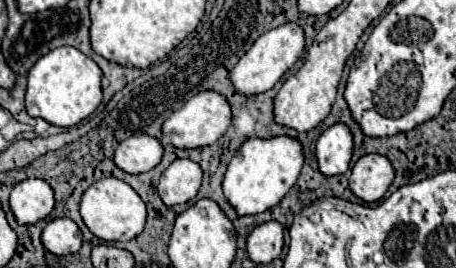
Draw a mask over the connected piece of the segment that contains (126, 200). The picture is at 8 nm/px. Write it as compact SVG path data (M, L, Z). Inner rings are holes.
M104 177L90 185L82 195L80 213L86 227L104 241L130 241L142 233L146 223L146 203L128 183L116 177Z

